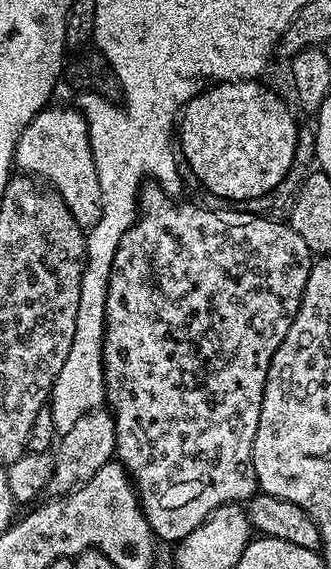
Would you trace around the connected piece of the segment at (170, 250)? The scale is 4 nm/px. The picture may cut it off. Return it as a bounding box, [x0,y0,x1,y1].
[103,182,311,545]

